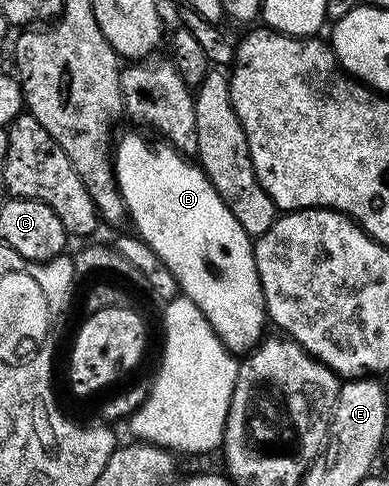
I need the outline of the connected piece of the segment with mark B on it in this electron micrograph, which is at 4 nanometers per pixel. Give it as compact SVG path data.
M137 131L127 132L122 139L120 136L113 153L113 171L117 174L117 184L128 218L131 223L133 219L137 226L134 227L136 234L161 258L163 265L171 269L180 294L199 305L225 348L234 353L252 351L261 342L266 334L265 327L267 328L265 298L253 256L254 240L245 232L243 225L235 221L231 209L227 209L219 193L215 193L211 181L196 162L190 161L160 138L153 137L153 140L149 140L148 134Z

